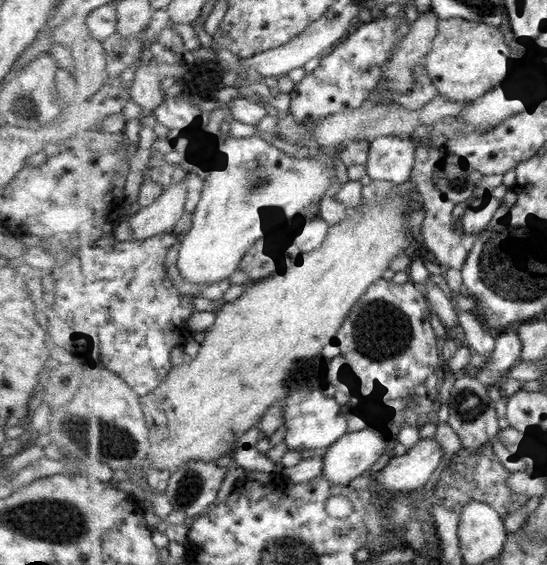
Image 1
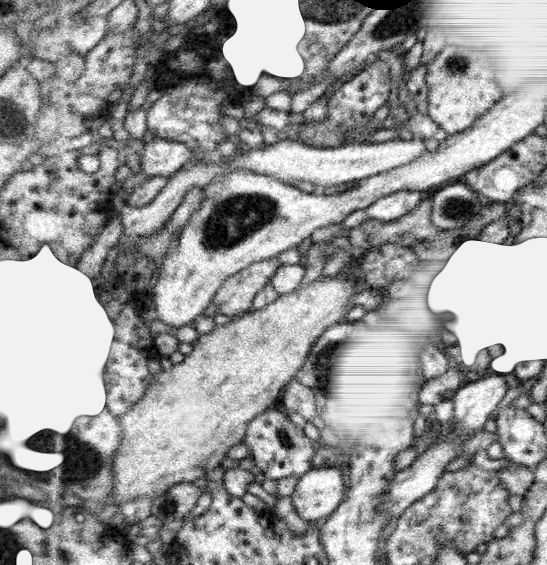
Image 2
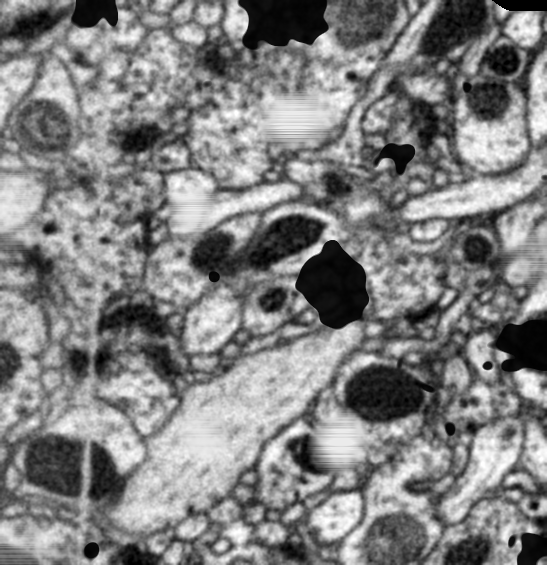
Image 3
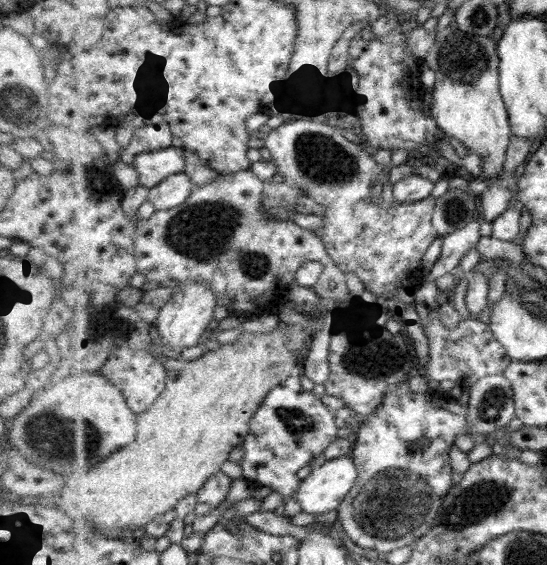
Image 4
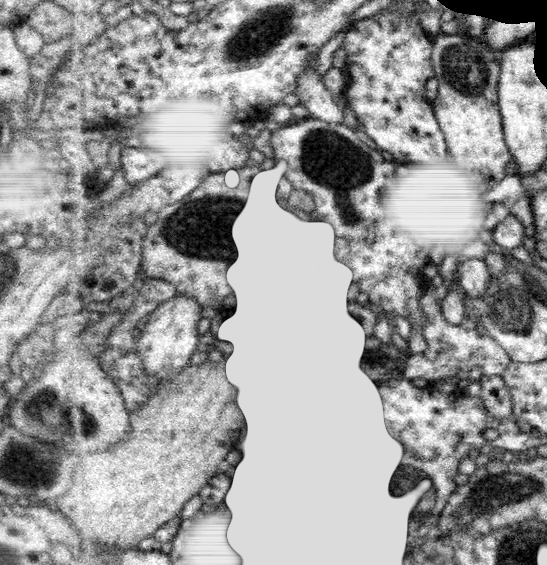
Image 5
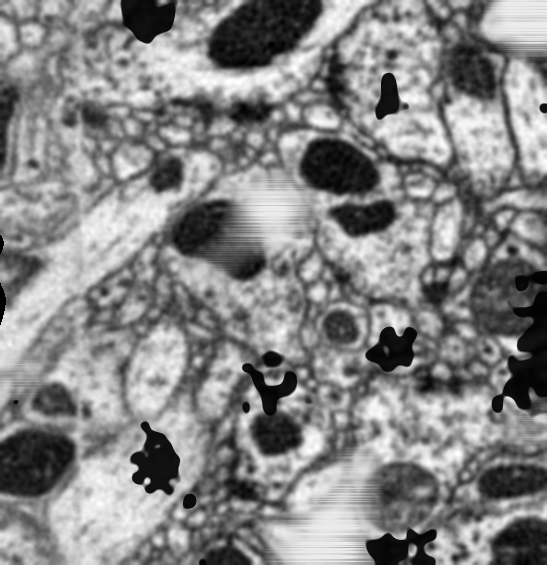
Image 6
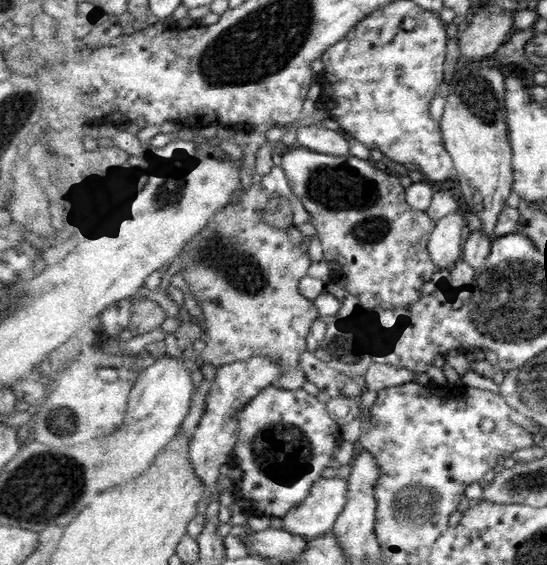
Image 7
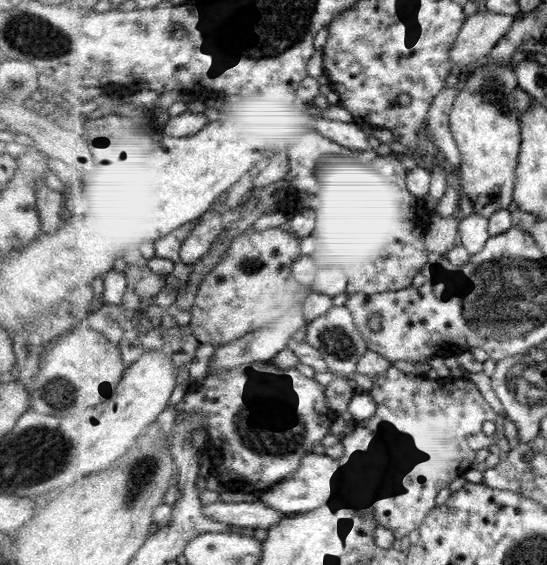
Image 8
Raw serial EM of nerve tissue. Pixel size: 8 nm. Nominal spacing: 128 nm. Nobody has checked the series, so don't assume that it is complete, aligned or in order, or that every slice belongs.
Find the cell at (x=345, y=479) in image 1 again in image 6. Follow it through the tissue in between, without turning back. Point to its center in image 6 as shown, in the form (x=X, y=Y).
(x=317, y=486)

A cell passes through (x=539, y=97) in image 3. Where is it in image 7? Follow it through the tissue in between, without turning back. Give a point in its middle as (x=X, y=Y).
(x=545, y=150)

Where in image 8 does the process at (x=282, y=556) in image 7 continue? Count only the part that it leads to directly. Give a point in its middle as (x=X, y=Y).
(x=250, y=515)

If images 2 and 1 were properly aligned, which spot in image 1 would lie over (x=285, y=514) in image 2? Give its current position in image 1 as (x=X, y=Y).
(x=308, y=485)

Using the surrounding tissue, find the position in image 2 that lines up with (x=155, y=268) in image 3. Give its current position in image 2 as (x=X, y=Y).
(x=122, y=242)

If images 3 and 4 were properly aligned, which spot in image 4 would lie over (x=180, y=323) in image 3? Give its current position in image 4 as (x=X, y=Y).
(x=166, y=300)

